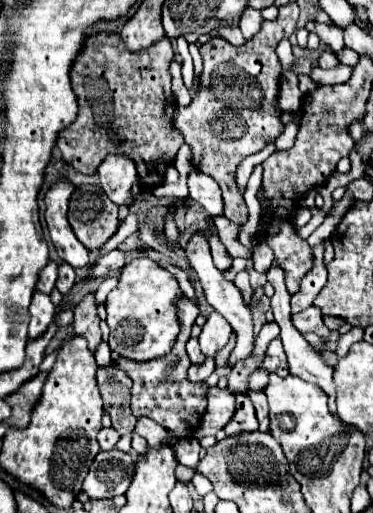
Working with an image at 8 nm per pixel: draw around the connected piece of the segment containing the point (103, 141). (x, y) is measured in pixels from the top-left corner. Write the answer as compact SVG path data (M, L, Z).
M97 32L85 38L81 52L77 54L71 66L71 86L79 100L79 114L73 124L63 128L57 136L57 148L77 172L95 174L99 164L107 154L127 154L135 162L149 162L167 156L167 164L175 160L179 146L183 144L183 136L179 130L173 128L173 112L175 112L175 98L171 92L171 74L169 64L173 60L171 40L163 36L159 42L147 48L147 58L139 58L141 54L133 54L125 48L119 34L113 32Z

